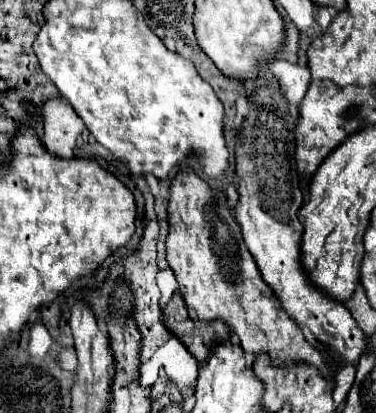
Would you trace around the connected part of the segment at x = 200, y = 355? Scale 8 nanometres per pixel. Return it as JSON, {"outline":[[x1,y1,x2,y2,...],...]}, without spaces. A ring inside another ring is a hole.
{"outline":[[174,291,170,301,162,307,162,319,166,329,170,329,170,333,176,335,200,363,208,359,212,347,218,341,224,341,230,337,230,329,222,319,218,321,190,319,184,299,178,291]]}

